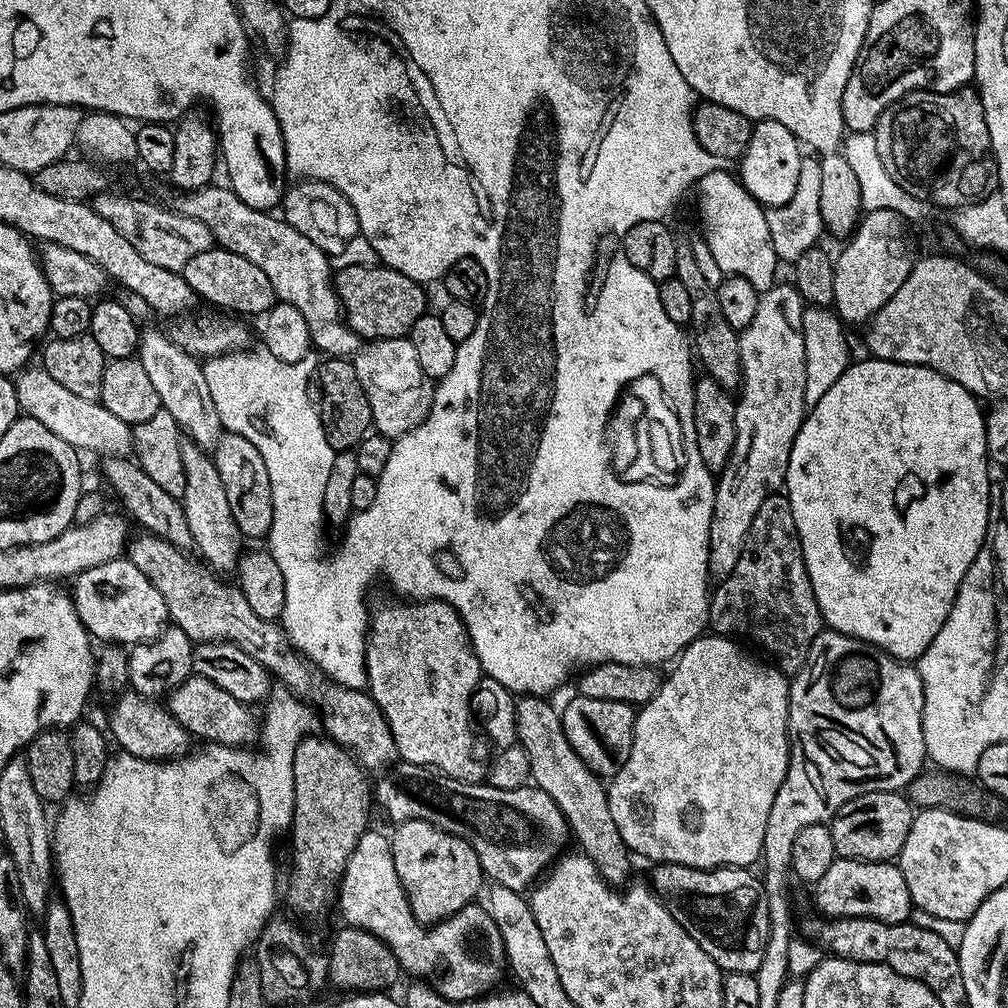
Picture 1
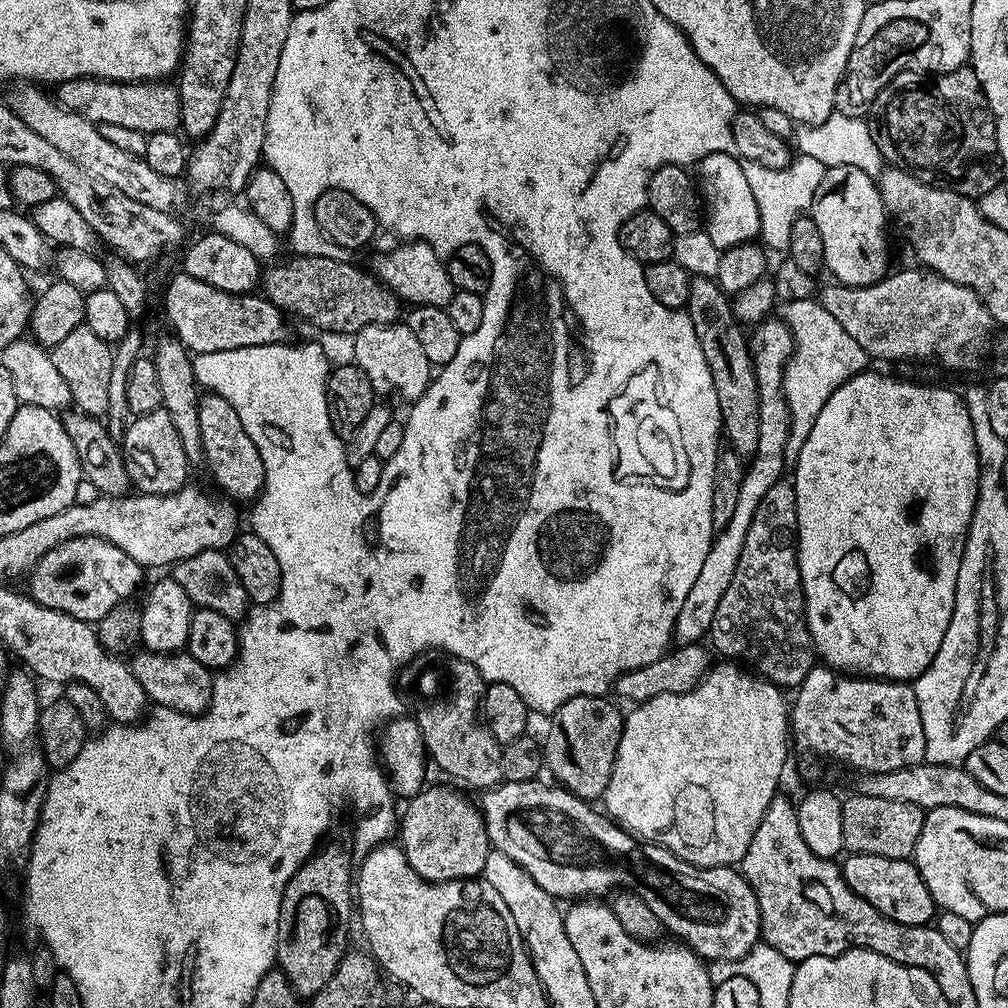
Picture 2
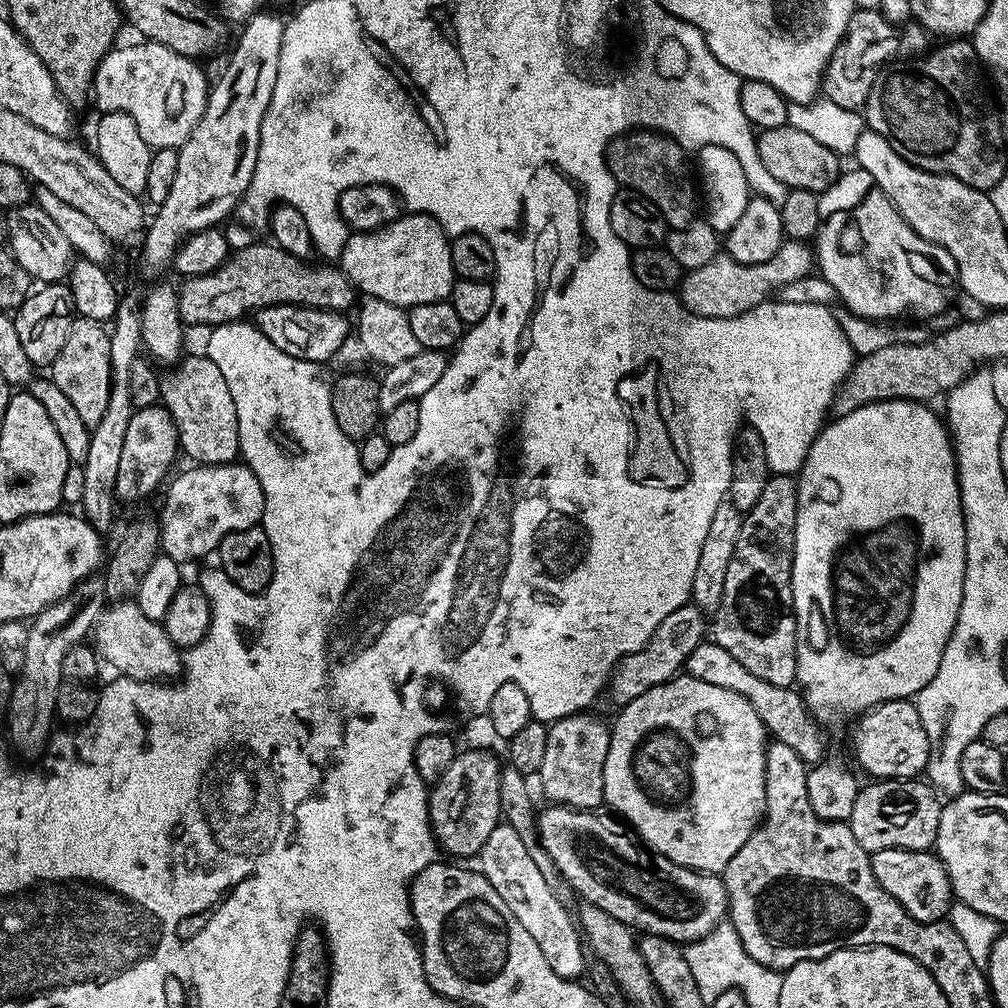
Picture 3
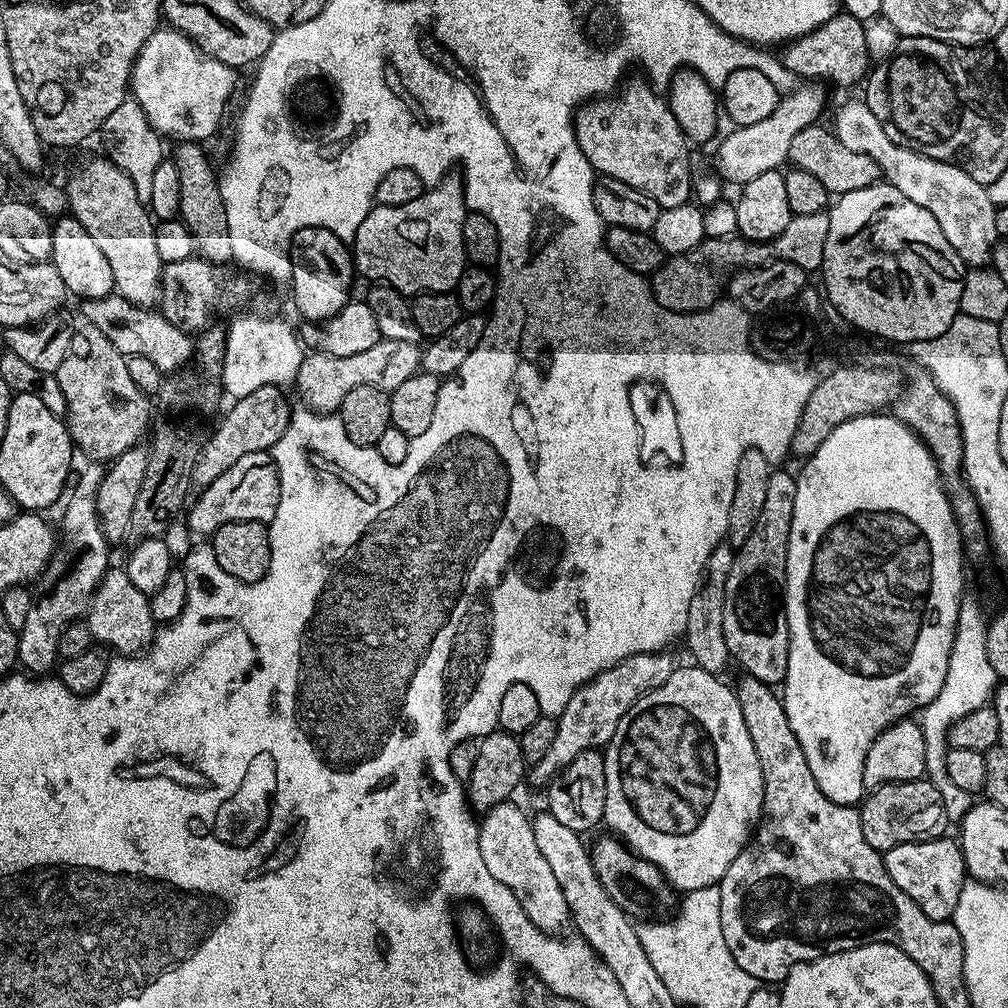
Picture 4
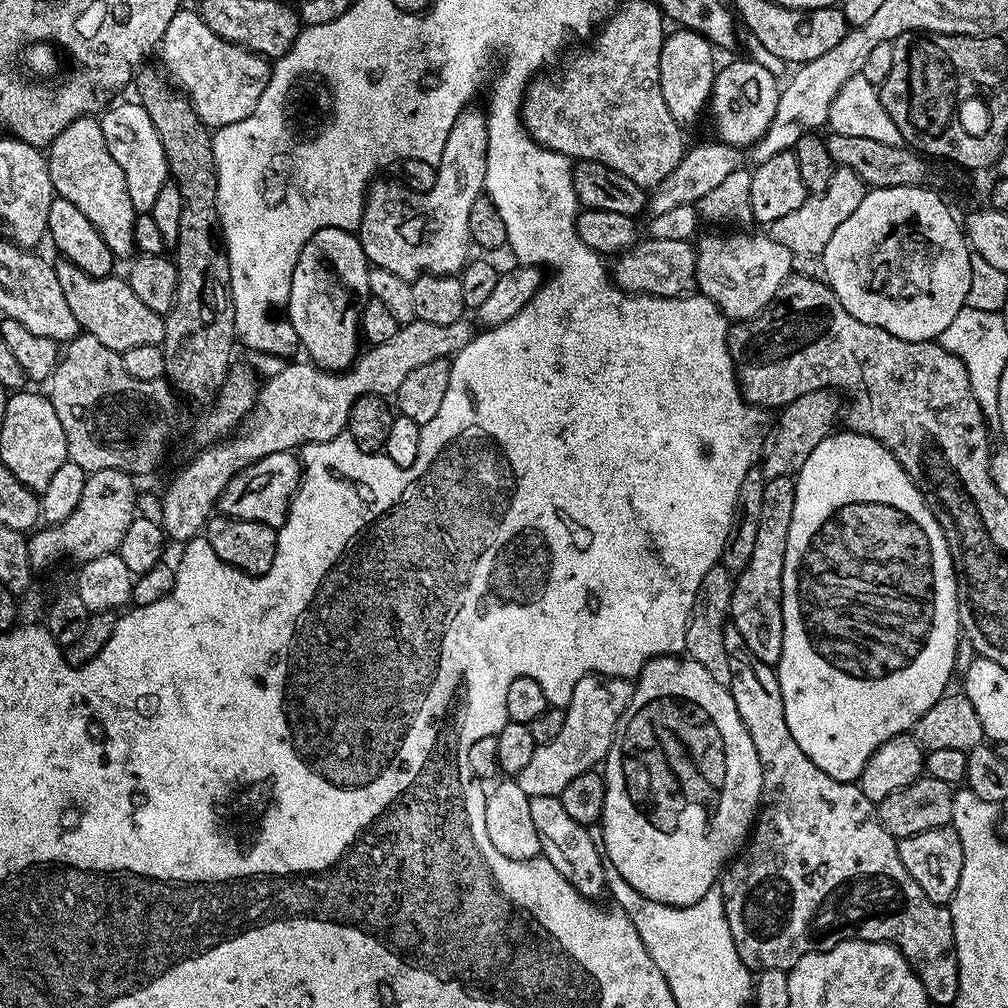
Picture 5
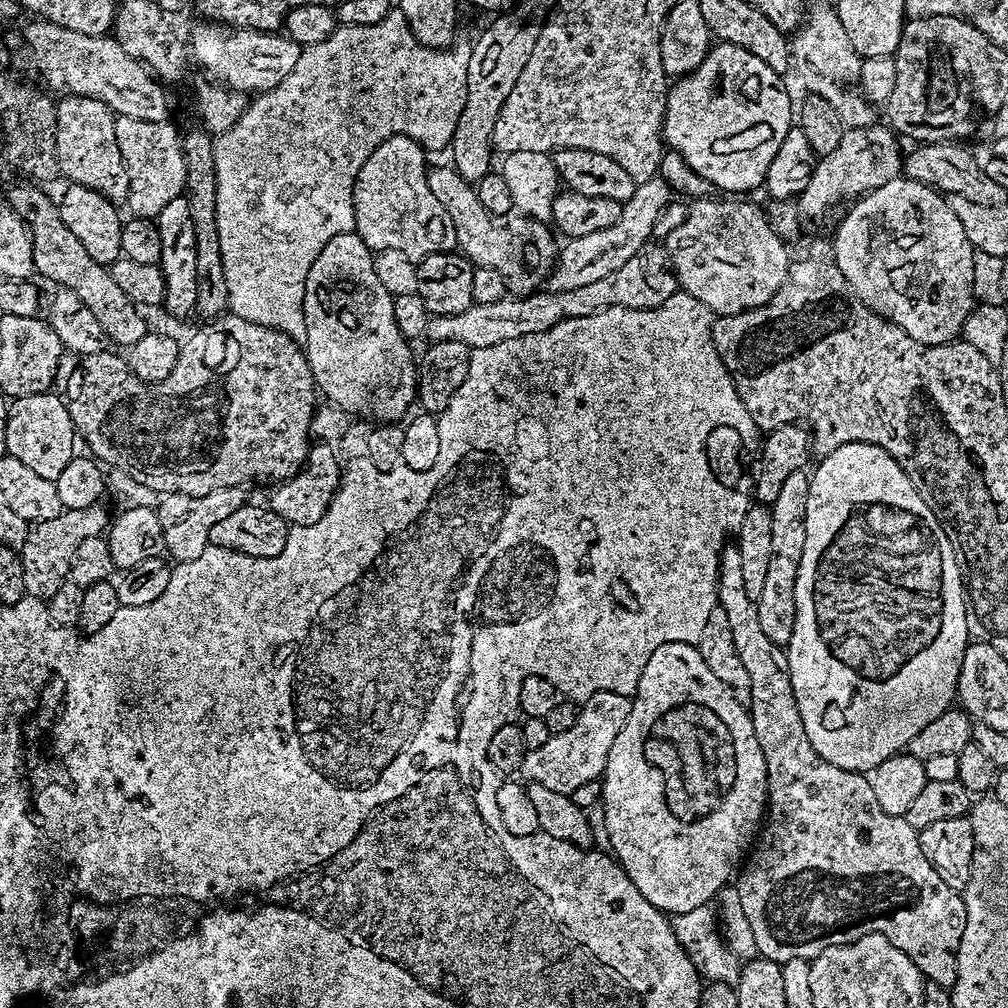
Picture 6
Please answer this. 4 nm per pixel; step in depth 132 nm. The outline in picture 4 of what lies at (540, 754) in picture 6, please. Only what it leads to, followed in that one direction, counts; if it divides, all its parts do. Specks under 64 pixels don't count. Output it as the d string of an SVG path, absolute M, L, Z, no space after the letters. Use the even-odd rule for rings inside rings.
M667 651L643 652L634 654L612 668L602 670L593 680L588 680L577 688L576 692L566 702L566 710L556 720L556 733L550 750L542 762L531 765L530 780L541 786L552 783L552 779L578 754L603 749L614 738L614 730L618 730L618 722L634 706L636 700L641 700L647 692L662 686L666 678L676 671L678 664L668 657Z

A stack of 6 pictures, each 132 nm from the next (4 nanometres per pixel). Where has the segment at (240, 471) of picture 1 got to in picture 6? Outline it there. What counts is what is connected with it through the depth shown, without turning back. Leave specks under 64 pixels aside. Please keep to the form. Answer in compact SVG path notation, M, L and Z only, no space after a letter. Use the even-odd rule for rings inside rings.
M22 182L24 184L16 184L6 193L8 205L15 210L24 223L28 225L28 232L32 235L32 253L34 254L34 269L37 273L41 272L48 280L53 280L53 285L63 286L74 290L74 294L78 294L78 298L82 298L82 302L92 314L94 318L98 318L98 322L102 325L105 337L109 341L112 340L121 346L127 346L138 342L138 338L142 338L142 334L146 334L150 330L150 324L144 321L145 313L130 298L126 298L126 294L122 294L122 286L118 286L118 282L114 282L111 271L105 265L94 262L94 258L90 258L90 253L82 247L82 242L78 242L78 238L74 238L74 234L66 227L66 222L62 222L62 214L60 213L57 201L52 200L43 192L43 187L37 186L32 182Z

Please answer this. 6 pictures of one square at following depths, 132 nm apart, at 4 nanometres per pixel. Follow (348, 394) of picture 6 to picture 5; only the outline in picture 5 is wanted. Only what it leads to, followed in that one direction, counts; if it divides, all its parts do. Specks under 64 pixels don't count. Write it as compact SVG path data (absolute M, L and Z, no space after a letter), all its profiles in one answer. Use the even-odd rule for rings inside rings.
M323 228L306 242L294 266L287 309L288 321L300 339L299 347L308 351L311 363L343 370L356 359L362 344L360 313L370 299L369 267L359 239L346 230Z

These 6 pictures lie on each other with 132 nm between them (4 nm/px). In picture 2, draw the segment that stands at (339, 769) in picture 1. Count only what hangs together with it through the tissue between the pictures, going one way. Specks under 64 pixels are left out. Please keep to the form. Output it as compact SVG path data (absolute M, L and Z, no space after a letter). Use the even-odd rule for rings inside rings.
M326 844L312 853L280 894L274 960L301 998L316 996L330 982L338 962L350 948L348 923L354 920L354 860L352 864L351 854L342 845Z

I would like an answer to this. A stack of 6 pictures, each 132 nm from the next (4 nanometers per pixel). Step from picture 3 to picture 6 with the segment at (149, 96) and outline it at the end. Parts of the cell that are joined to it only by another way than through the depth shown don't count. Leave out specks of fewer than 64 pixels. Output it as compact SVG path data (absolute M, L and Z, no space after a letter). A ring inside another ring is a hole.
M199 22L192 28L192 44L190 40L190 56L208 72L213 72L215 79L226 88L234 88L245 94L261 94L269 92L290 70L294 70L294 62L298 62L302 48L293 40L276 32L255 32L252 28L229 28L227 26L213 26L208 22Z

